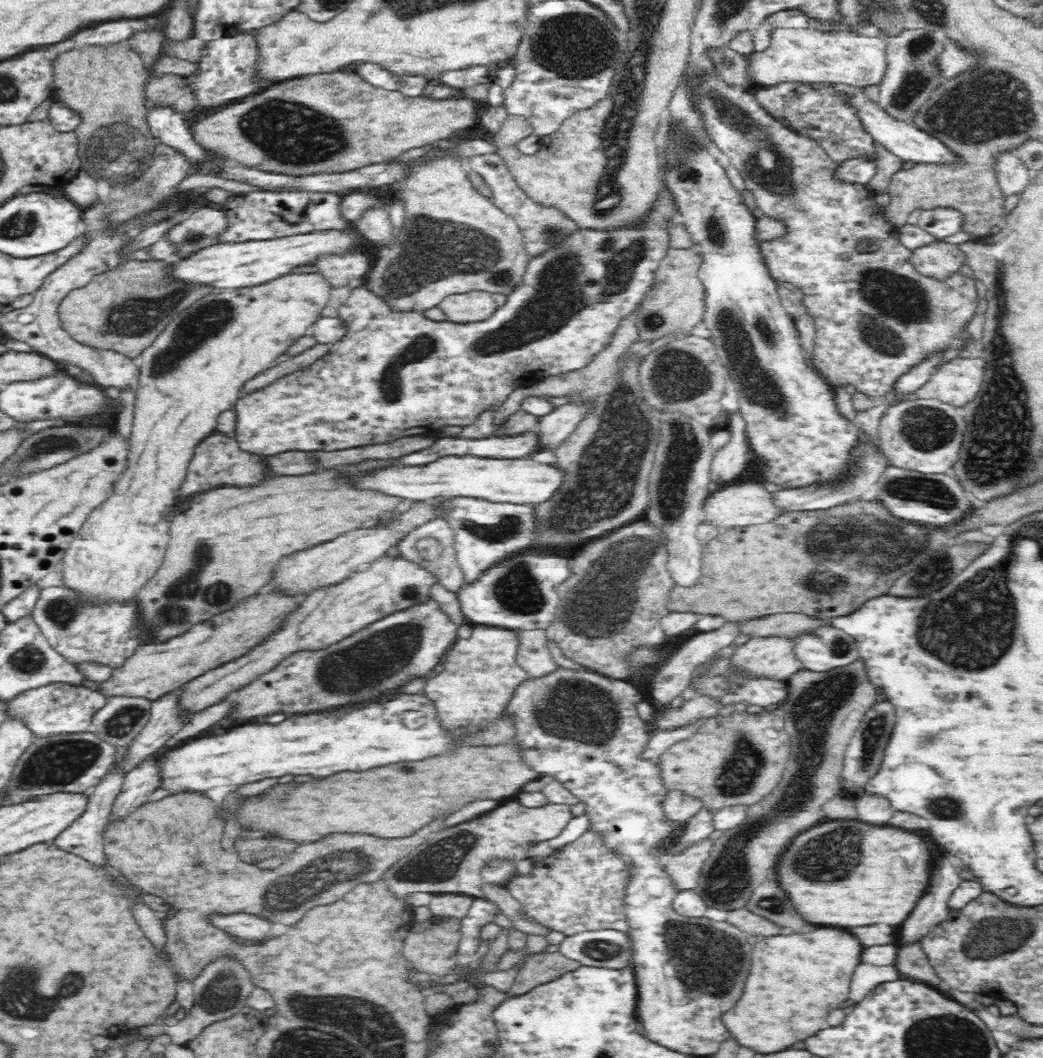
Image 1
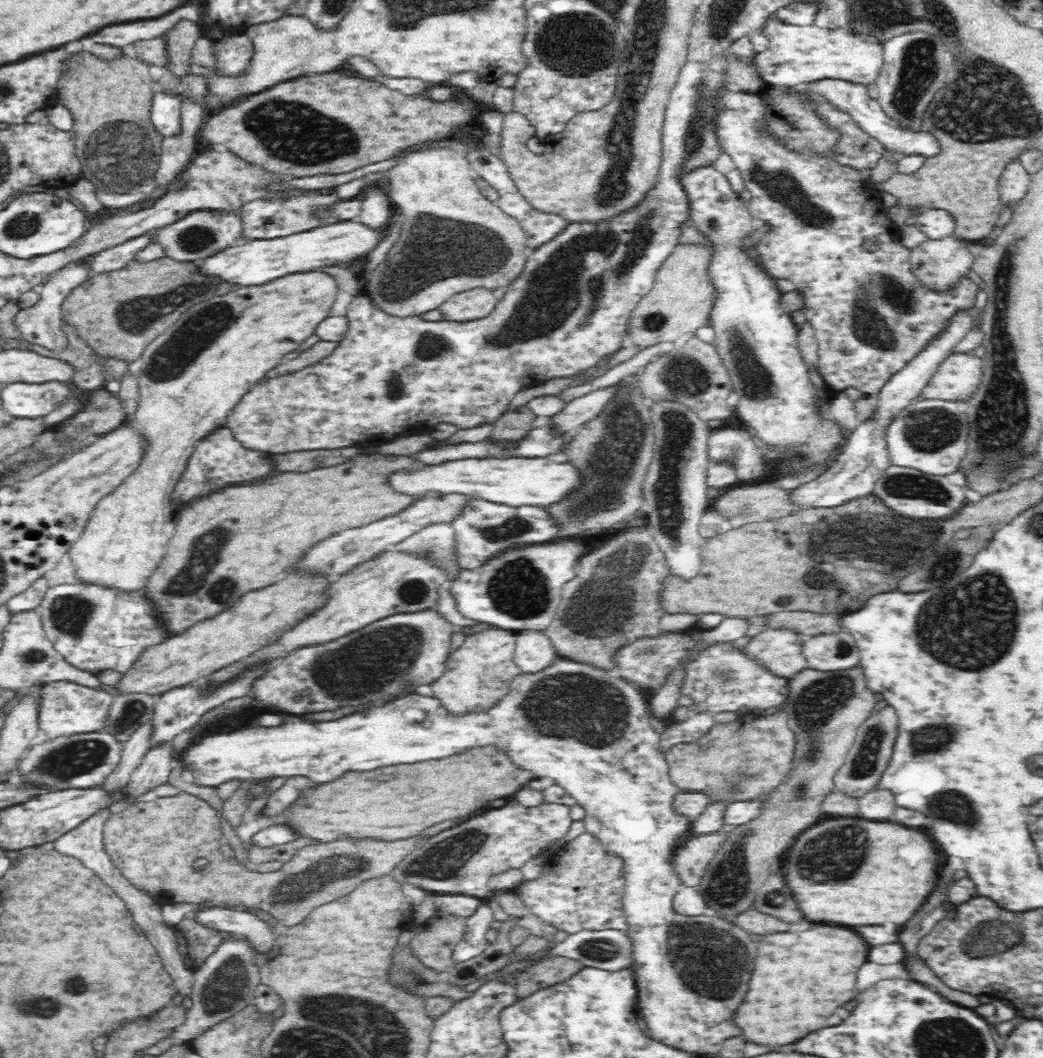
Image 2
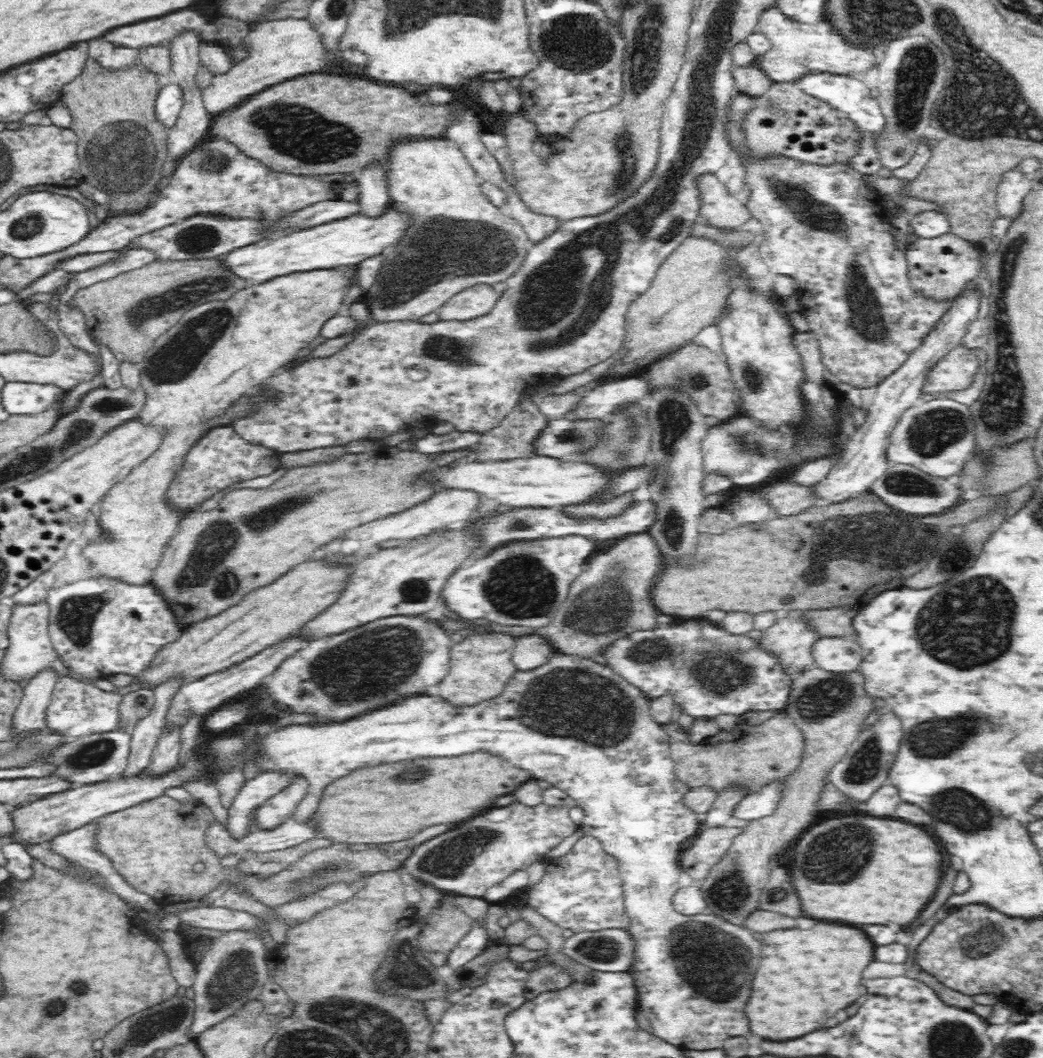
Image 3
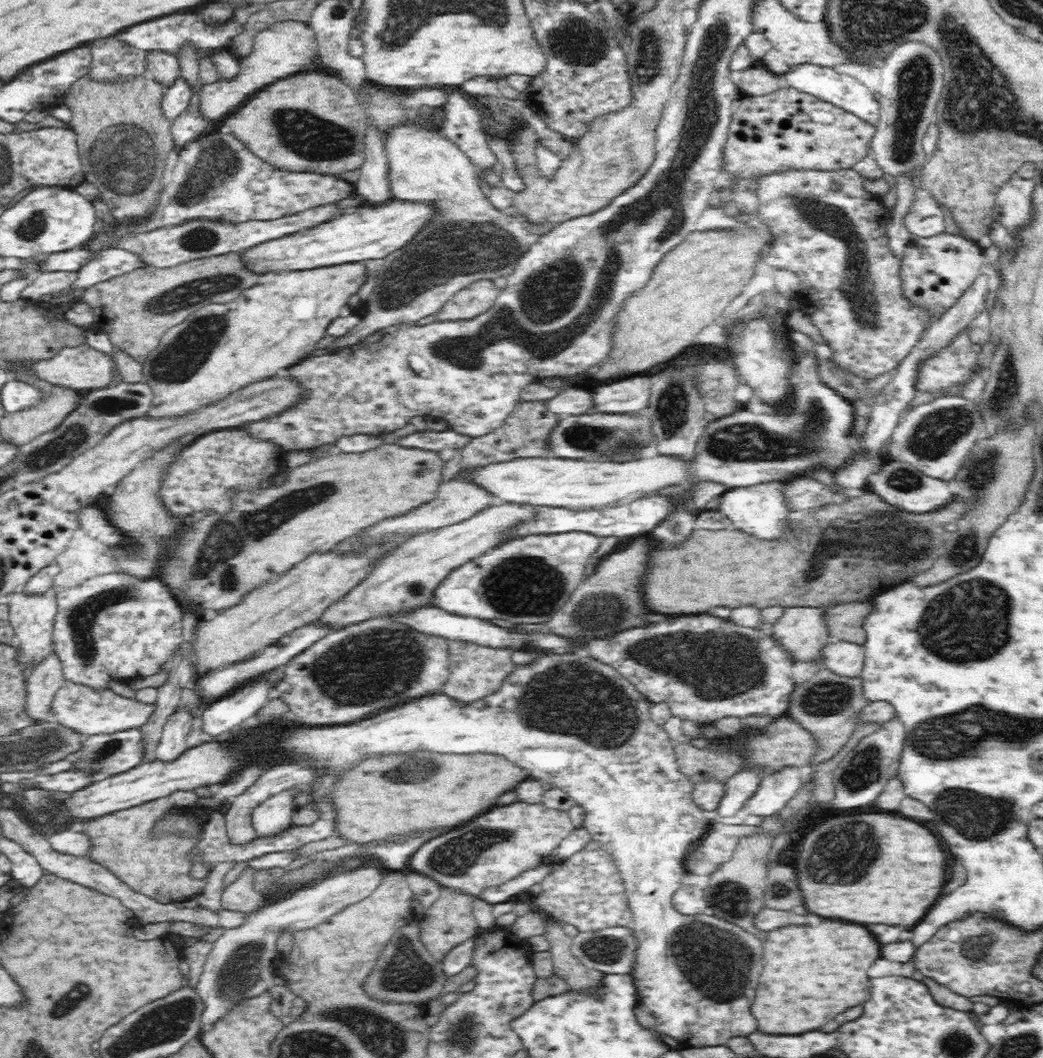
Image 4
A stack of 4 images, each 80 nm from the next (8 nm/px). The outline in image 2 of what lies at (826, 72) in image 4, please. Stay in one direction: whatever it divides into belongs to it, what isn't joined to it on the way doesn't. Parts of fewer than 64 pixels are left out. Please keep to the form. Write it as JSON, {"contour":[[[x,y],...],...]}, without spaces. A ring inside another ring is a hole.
{"contour":[[[820,80],[818,83],[800,84],[799,89],[809,90],[811,94],[822,96],[829,102],[832,102],[838,109],[848,112],[858,126],[864,130],[870,137],[873,137],[888,151],[897,153],[899,156],[909,156],[910,159],[928,159],[942,154],[942,148],[939,141],[930,133],[923,130],[910,130],[890,118],[884,113],[884,110],[878,106],[878,102],[868,95],[868,89],[862,84],[851,84],[840,80]]]}

